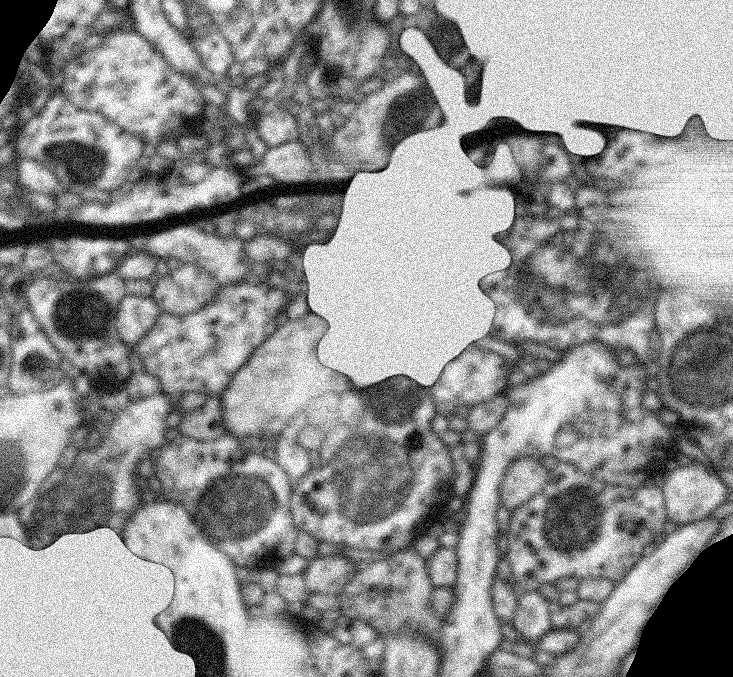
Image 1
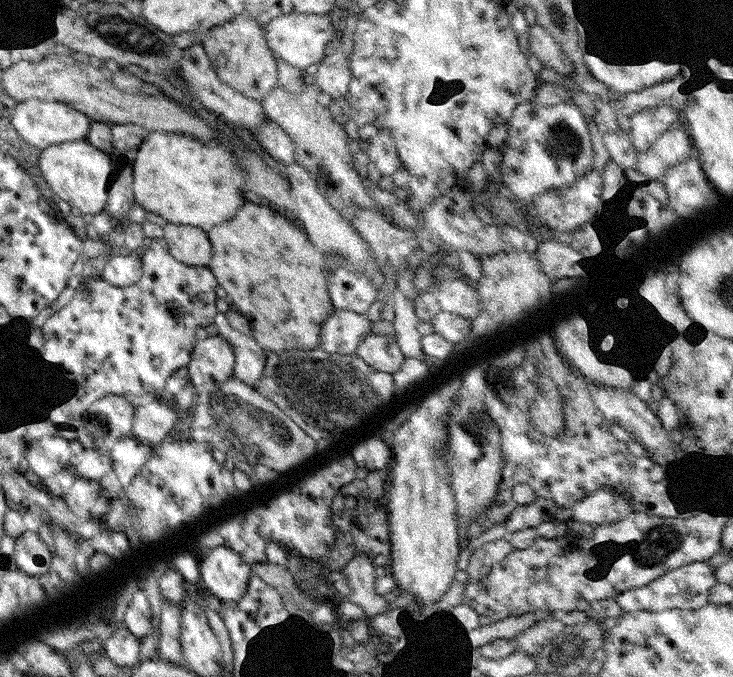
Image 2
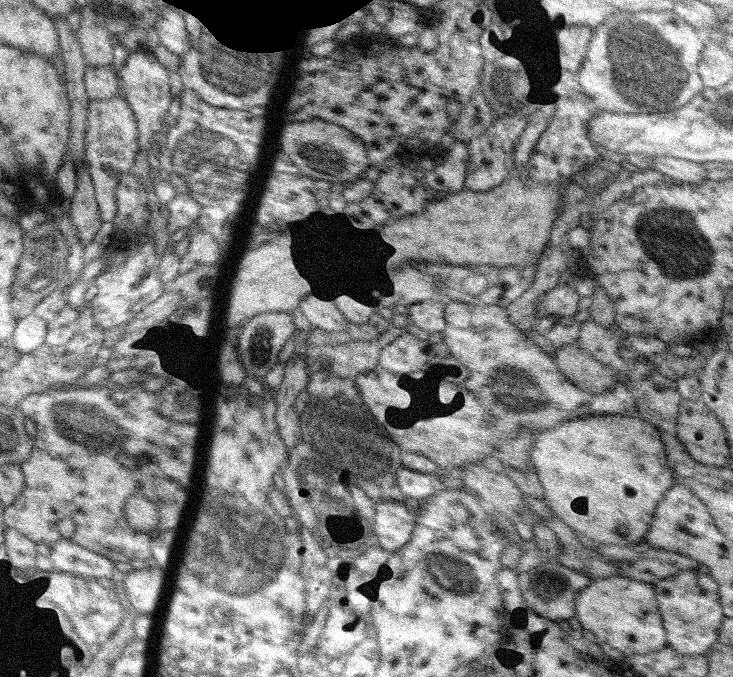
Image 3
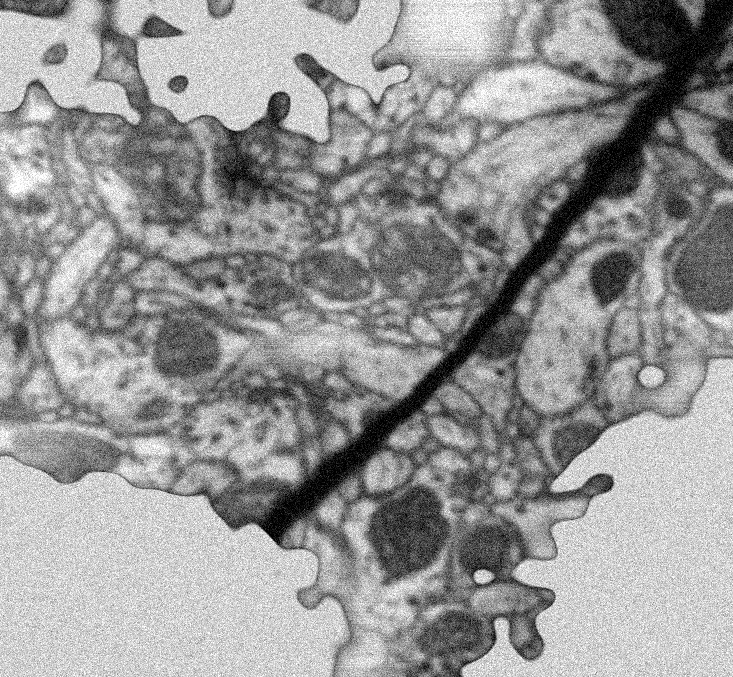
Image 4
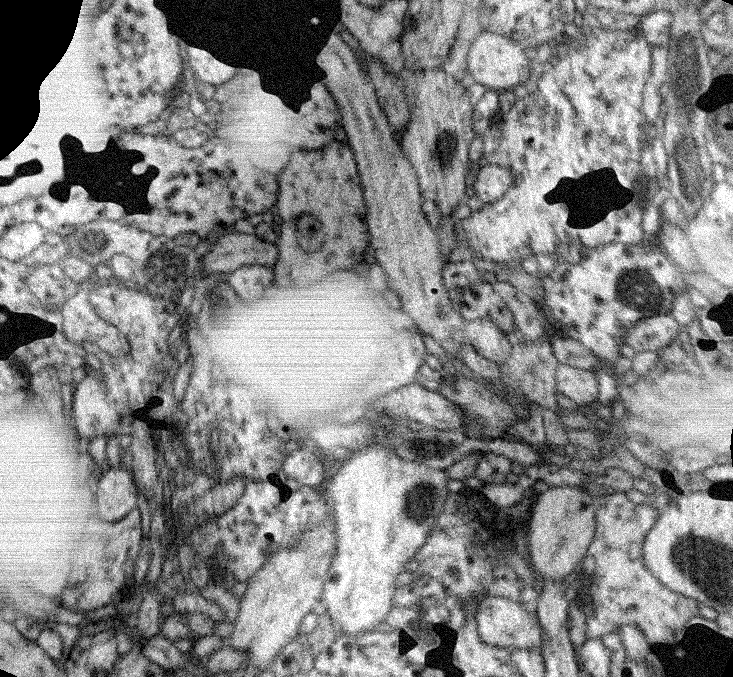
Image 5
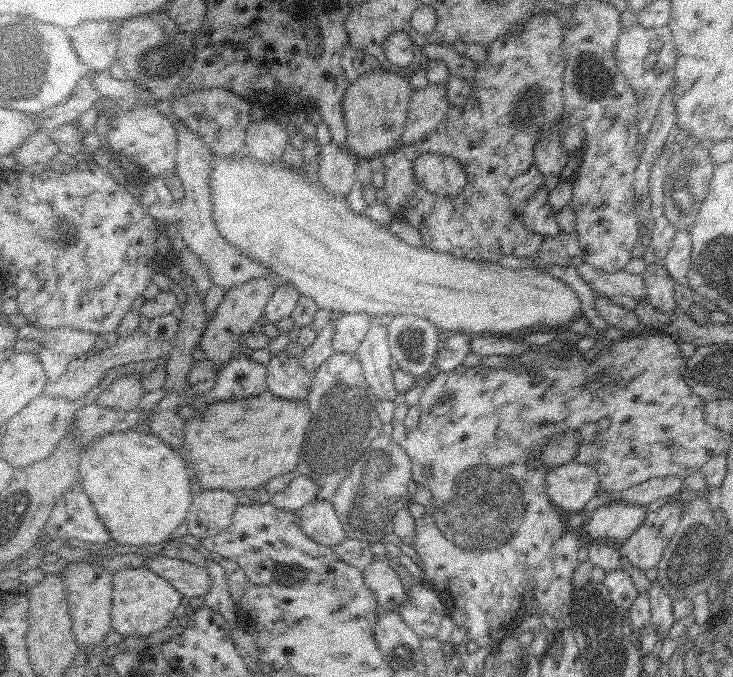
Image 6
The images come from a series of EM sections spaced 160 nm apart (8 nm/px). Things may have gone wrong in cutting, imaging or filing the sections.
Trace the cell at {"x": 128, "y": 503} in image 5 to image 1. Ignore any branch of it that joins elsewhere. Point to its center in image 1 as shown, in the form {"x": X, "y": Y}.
{"x": 289, "y": 165}

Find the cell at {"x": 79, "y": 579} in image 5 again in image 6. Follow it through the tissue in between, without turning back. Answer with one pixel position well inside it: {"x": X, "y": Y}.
{"x": 495, "y": 544}

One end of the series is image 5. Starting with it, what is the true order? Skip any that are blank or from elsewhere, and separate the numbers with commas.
5, 2, 6, 3, 4, 1

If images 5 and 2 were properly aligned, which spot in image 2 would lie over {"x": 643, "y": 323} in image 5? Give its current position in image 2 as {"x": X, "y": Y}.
{"x": 584, "y": 187}

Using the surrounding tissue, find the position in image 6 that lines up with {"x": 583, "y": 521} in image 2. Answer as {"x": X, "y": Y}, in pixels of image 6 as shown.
{"x": 555, "y": 148}

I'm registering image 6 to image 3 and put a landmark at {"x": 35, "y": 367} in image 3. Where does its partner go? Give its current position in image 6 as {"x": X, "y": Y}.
{"x": 675, "y": 305}

